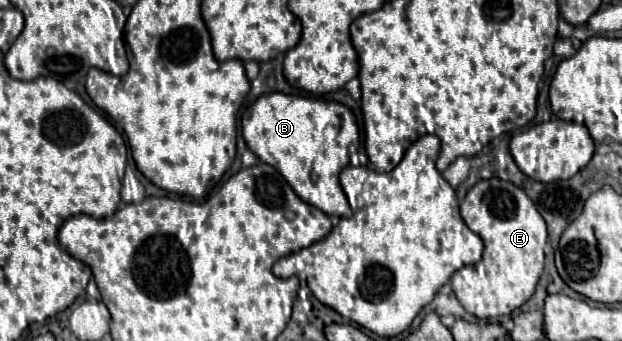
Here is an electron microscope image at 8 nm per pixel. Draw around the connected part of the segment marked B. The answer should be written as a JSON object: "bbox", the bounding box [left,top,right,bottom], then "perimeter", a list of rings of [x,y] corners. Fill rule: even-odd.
{"bbox":[241,93,359,215],"perimeter":[[[265,93],[243,113],[241,133],[247,147],[273,165],[305,203],[327,215],[351,215],[339,185],[339,171],[349,165],[349,155],[359,147],[359,129],[349,107],[321,97]]]}

